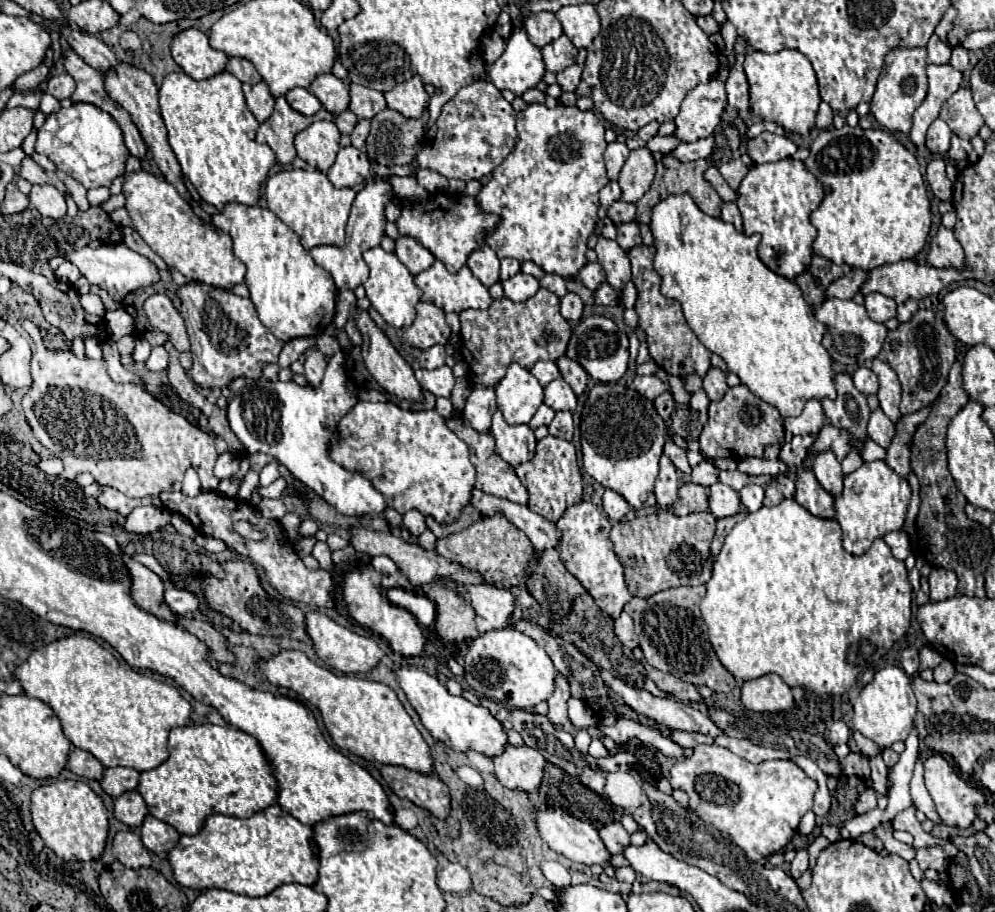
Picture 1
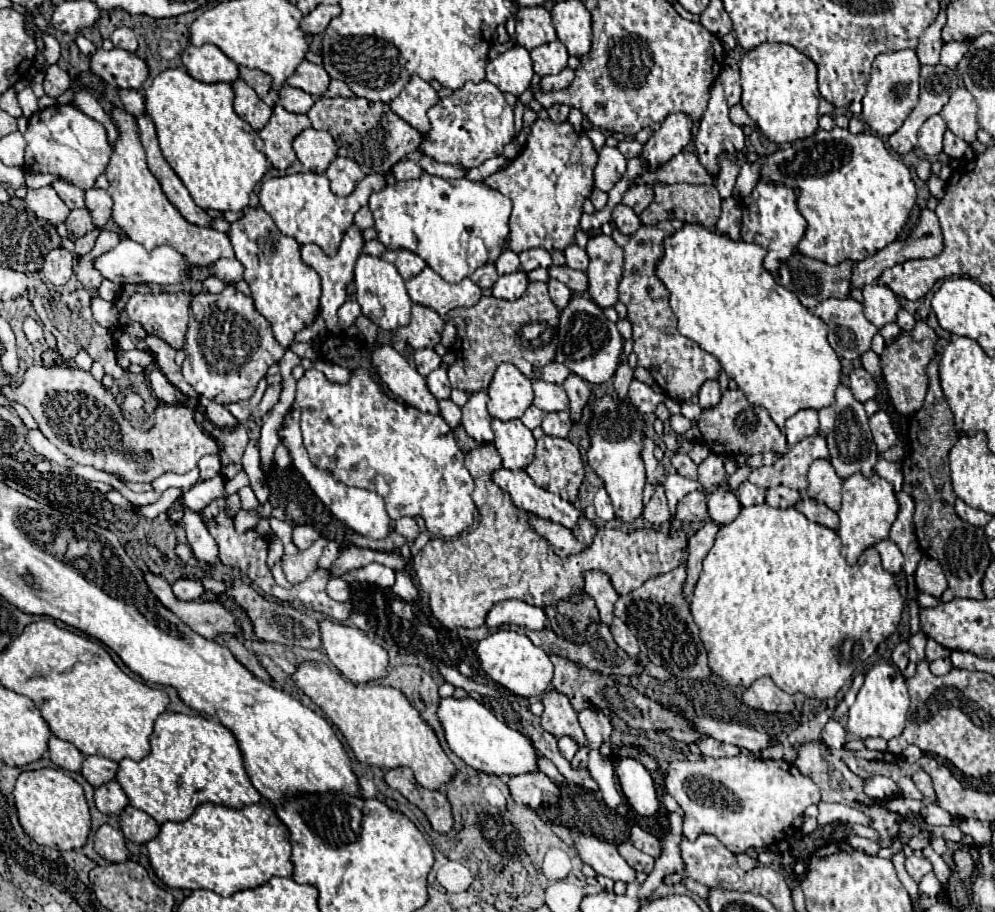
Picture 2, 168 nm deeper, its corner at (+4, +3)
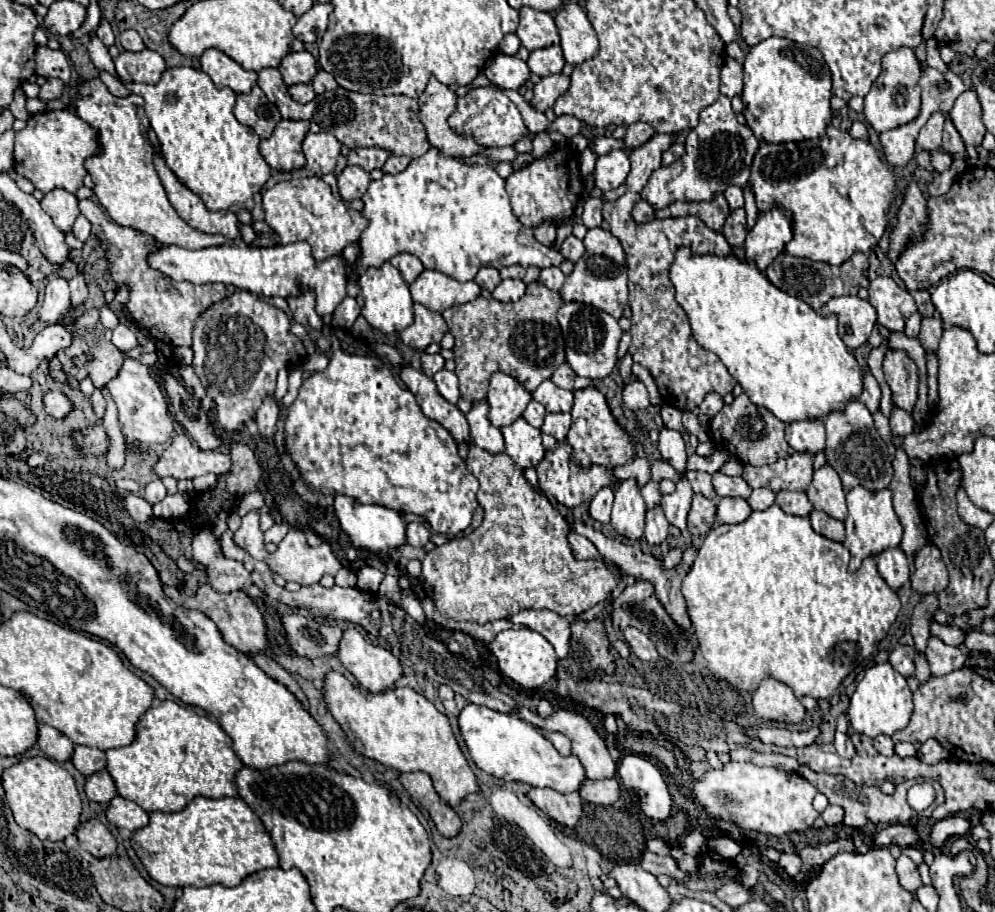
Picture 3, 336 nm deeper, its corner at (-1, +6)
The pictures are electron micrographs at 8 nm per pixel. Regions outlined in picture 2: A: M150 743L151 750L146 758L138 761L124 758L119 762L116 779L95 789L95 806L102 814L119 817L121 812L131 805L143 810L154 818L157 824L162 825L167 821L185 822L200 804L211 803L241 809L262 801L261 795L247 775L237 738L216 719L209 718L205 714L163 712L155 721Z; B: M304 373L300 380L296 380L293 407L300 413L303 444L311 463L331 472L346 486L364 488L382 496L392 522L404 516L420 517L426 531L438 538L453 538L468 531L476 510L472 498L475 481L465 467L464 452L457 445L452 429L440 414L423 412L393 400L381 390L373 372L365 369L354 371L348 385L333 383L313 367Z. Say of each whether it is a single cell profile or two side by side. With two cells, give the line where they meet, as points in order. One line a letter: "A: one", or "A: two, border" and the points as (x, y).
A: two, border (116, 778), (116, 781), (128, 797), (130, 804)
B: one

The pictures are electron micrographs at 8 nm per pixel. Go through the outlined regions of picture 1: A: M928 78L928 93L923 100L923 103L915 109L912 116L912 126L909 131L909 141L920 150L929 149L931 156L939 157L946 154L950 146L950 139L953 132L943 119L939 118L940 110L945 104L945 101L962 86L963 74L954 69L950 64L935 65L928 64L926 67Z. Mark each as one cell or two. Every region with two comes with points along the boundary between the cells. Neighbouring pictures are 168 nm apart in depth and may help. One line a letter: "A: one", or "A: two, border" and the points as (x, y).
A: two, border (938, 118), (935, 118), (926, 130), (925, 148)

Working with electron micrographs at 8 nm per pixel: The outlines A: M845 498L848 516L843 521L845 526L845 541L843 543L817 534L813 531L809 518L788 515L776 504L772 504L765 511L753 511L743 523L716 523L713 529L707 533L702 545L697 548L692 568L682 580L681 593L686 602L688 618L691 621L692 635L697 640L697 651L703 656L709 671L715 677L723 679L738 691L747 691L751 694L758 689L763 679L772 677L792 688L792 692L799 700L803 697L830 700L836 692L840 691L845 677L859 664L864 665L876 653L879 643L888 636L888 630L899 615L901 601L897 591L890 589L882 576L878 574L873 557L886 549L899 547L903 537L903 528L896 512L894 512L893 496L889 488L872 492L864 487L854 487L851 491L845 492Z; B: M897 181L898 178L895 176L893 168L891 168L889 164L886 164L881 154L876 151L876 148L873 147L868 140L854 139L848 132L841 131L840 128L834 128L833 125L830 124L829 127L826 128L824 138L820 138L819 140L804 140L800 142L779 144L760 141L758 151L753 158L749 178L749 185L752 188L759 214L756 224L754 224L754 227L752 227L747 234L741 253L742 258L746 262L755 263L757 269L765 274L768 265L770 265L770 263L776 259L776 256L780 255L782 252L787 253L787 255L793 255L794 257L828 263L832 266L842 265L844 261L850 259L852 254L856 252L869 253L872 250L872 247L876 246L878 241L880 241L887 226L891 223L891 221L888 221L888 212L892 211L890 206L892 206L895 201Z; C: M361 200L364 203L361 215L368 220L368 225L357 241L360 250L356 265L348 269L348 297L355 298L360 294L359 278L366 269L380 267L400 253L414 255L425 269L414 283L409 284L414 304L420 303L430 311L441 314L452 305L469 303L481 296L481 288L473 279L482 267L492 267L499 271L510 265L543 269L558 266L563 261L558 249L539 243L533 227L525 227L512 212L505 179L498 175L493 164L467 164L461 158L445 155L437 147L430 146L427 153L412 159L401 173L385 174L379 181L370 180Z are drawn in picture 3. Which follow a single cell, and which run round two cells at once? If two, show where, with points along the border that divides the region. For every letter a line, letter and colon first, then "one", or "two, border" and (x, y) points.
A: two, border (843, 543), (849, 557), (846, 566), (848, 571), (855, 571), (869, 556), (872, 557)
B: two, border (759, 213), (779, 208), (785, 209), (790, 215), (791, 238), (783, 247), (783, 251)
C: two, border (425, 269), (439, 270), (460, 281), (472, 281)

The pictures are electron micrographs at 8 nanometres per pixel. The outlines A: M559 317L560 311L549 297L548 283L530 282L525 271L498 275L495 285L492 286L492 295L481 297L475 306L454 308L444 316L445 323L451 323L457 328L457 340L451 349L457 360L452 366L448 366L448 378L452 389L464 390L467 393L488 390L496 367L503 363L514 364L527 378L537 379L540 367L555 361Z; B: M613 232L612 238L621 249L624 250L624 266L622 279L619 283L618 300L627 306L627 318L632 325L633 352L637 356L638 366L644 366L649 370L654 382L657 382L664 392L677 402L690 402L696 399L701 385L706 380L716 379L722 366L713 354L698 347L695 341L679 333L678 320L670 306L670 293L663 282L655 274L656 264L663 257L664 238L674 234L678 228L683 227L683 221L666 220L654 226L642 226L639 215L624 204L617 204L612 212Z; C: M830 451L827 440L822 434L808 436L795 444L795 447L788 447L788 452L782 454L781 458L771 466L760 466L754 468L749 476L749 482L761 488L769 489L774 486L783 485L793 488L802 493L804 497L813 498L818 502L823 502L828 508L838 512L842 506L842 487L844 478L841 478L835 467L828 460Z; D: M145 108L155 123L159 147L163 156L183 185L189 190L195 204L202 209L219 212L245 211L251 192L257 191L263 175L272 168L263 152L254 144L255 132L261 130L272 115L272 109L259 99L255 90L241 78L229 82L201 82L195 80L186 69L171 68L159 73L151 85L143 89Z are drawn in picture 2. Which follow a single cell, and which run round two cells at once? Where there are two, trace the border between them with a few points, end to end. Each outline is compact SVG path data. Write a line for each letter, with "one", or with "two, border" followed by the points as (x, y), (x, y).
A: two, border (530, 282), (524, 292), (515, 299), (509, 300), (491, 295)
B: two, border (641, 226), (629, 235), (622, 233), (614, 227)
C: two, border (827, 459), (817, 458), (808, 467), (806, 474), (807, 484), (803, 493)
D: two, border (232, 83), (234, 93), (233, 109), (255, 131)

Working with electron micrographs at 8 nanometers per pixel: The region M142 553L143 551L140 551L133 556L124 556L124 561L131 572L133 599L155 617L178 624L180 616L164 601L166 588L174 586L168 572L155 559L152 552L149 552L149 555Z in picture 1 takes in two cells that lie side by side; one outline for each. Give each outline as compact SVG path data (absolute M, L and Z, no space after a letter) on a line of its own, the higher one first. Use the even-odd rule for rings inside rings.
M143 551L135 553L132 558L135 559L135 561L138 561L138 563L141 563L141 565L145 565L148 569L155 572L156 575L164 581L163 584L166 588L170 588L171 586L173 587L174 584L171 581L170 576L168 576L168 572L166 572L157 559L155 559L156 557L154 557L154 554L152 552L149 552L149 555L142 553Z
M125 555L124 561L131 572L131 594L139 606L150 611L151 614L161 620L178 624L180 616L174 613L164 601L164 593L166 590L163 584L164 581L151 569L135 561L132 556Z

